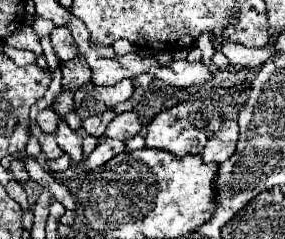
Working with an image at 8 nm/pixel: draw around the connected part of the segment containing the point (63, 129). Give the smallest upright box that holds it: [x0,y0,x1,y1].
[55,115,85,167]

